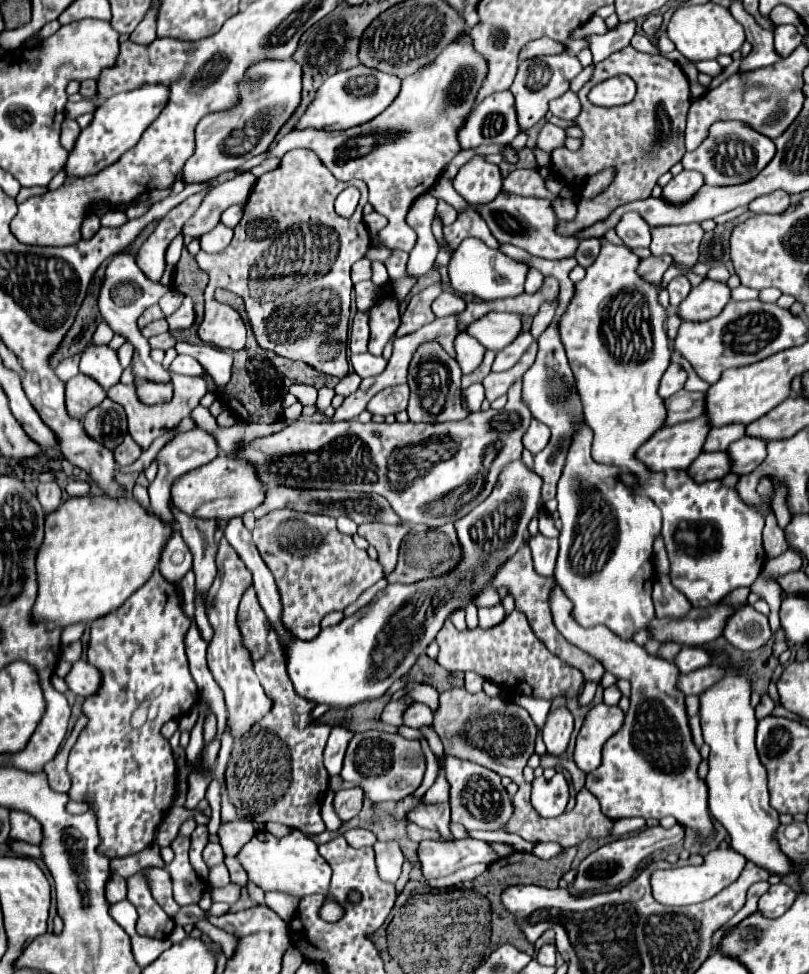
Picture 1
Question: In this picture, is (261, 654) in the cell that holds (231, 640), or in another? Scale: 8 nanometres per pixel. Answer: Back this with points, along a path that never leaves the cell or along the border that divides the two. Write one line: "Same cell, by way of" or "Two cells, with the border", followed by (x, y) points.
Two cells, with the border (266, 694), (259, 678), (257, 678), (252, 656), (244, 645), (243, 635), (237, 622), (240, 602)

